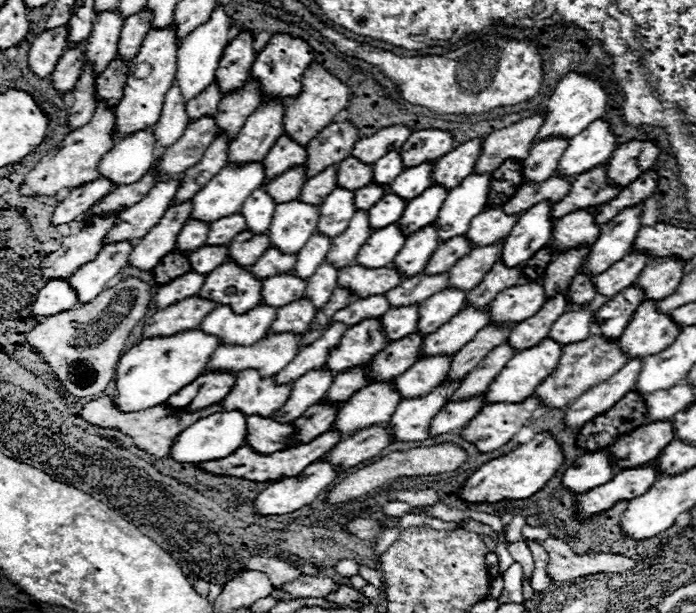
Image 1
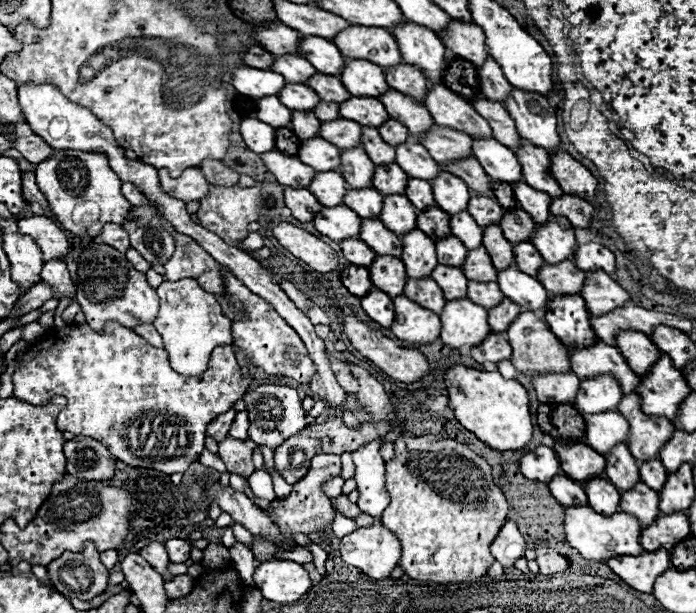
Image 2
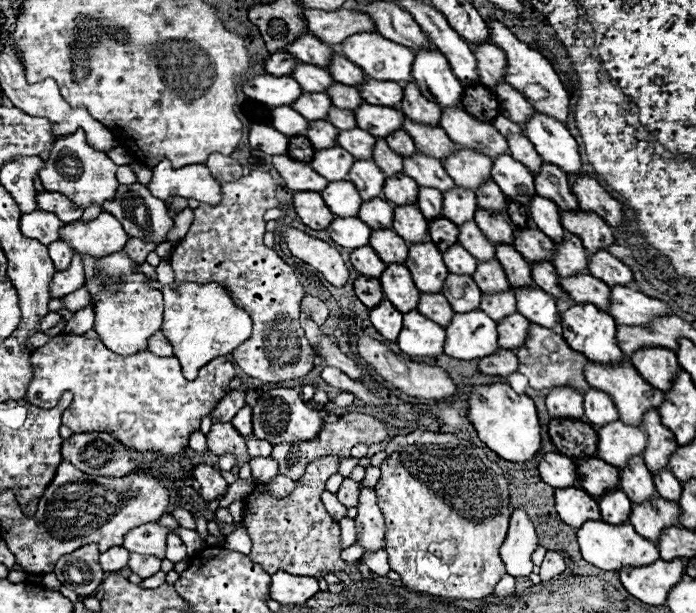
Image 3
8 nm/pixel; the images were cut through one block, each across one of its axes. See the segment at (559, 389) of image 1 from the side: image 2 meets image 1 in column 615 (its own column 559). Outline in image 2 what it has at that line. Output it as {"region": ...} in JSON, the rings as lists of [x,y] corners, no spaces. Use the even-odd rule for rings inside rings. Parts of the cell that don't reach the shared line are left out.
{"region":[[[522,312],[508,328],[506,338],[512,346],[510,362],[522,374],[564,374],[570,372],[570,356],[564,344],[550,332],[548,324],[532,312]]]}

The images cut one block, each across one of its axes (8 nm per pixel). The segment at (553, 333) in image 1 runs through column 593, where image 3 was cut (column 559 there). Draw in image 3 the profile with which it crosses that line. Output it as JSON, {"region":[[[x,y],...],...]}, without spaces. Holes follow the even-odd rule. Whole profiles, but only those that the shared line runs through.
{"region":[[[532,286],[532,288],[520,288],[514,290],[518,300],[518,312],[528,318],[534,324],[540,324],[550,330],[560,330],[560,312],[556,308],[556,302],[550,294],[544,290]]]}

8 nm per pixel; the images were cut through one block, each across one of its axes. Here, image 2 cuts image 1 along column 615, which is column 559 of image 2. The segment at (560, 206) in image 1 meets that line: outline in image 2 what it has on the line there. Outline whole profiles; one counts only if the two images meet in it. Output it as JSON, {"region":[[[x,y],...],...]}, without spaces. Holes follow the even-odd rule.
{"region":[[[522,140],[516,156],[518,156],[518,162],[522,164],[522,178],[528,186],[540,192],[546,192],[552,198],[560,198],[562,188],[558,186],[558,182],[550,172],[550,154],[546,150],[532,146],[532,142],[528,140]]]}

